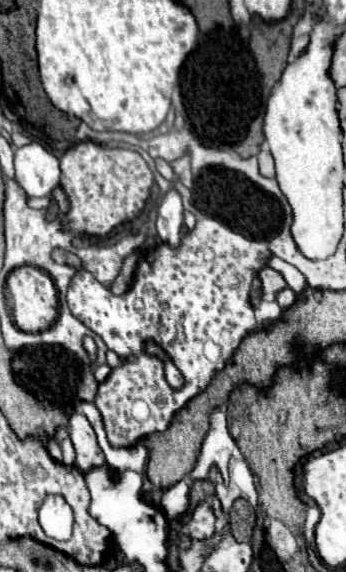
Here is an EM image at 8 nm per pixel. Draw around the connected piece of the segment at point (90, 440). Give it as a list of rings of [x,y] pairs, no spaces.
[[[71,413],[69,417],[69,437],[73,441],[77,459],[75,459],[75,467],[83,473],[105,465],[105,455],[97,443],[95,431],[91,427],[91,423],[87,421],[85,415],[81,413]]]

